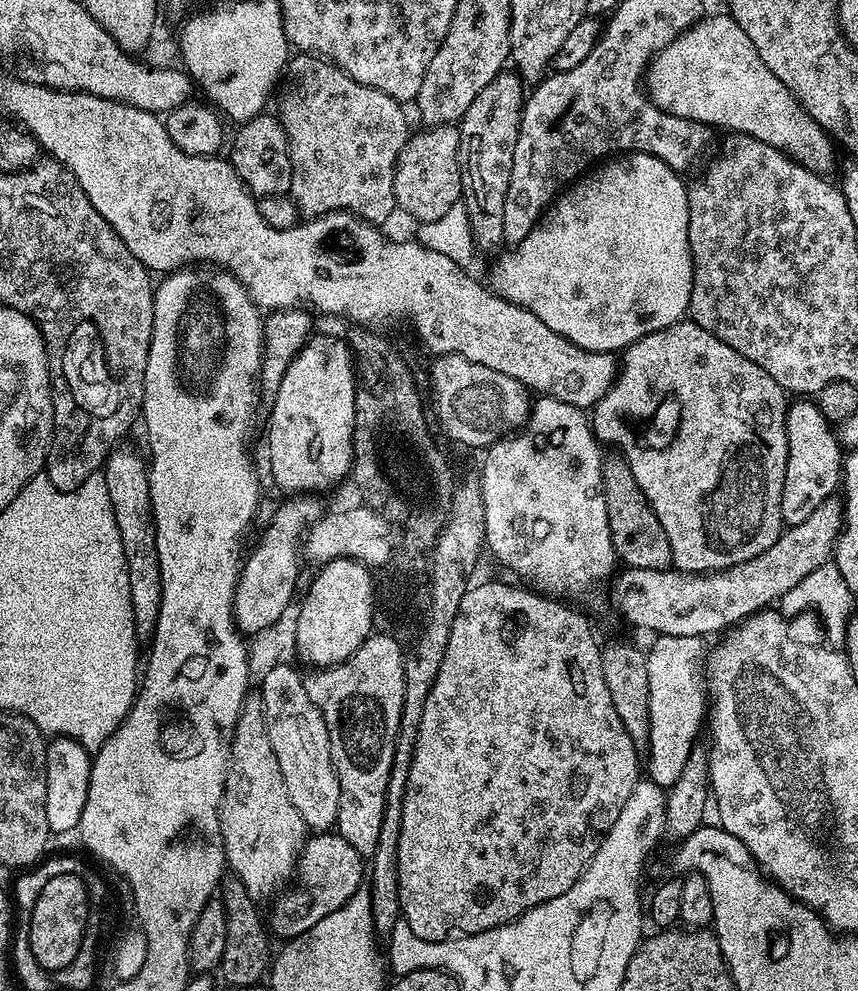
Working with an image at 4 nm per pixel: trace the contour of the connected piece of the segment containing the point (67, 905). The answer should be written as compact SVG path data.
M59 874L42 887L38 900L30 907L26 923L30 930L30 950L34 950L34 958L47 970L56 973L70 962L74 962L74 954L84 941L84 931L88 929L90 919L90 901L88 888L74 874Z

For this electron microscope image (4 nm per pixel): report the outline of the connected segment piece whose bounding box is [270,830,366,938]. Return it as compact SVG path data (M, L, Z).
M324 830L305 839L295 875L298 880L300 876L300 884L312 895L312 901L277 899L277 904L272 908L272 920L270 916L270 932L273 937L303 937L319 920L326 918L326 914L334 914L338 906L350 902L350 898L354 898L354 894L361 891L363 884L360 883L363 880L365 883L366 860L357 854L350 842L346 842L346 838L342 838L335 831Z

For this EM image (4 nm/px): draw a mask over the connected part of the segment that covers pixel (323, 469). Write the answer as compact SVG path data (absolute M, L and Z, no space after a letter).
M313 335L302 347L296 357L290 362L286 374L282 378L282 386L278 386L278 394L270 402L272 417L268 420L268 464L272 467L272 480L281 488L284 494L306 494L318 492L321 486L332 486L340 479L347 477L352 471L352 435L354 434L354 414L356 413L356 395L358 375L354 367L354 354L347 339L336 336Z

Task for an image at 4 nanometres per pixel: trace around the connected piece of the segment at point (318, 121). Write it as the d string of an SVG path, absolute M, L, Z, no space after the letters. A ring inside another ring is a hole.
M296 54L289 59L283 73L282 73L282 83L278 88L278 96L280 92L280 112L278 111L278 119L280 125L286 130L286 138L288 139L288 149L290 150L290 166L292 167L292 186L290 189L290 195L292 197L292 201L300 207L301 213L305 217L313 218L315 216L324 216L327 212L347 212L350 211L356 216L359 216L361 220L367 220L369 224L373 226L384 226L384 223L387 222L388 219L391 218L392 212L395 213L397 211L396 206L396 195L394 194L394 174L396 173L396 163L398 162L398 154L402 150L402 146L409 138L410 135L410 127L408 128L408 120L404 117L404 112L402 109L401 101L395 100L394 98L390 98L386 94L382 94L382 90L374 90L370 86L362 86L362 82L354 82L354 78L350 78L350 74L346 74L342 71L336 64L331 64L329 60L325 60L322 56L313 56L311 54Z

